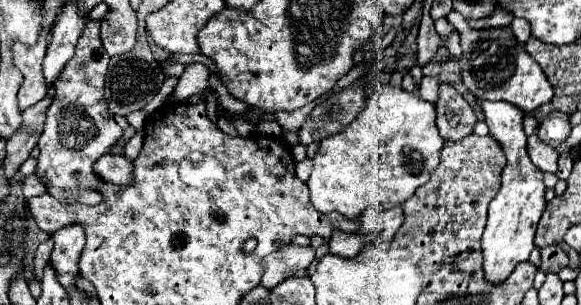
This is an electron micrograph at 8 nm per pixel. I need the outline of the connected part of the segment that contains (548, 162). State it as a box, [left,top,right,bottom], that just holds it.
[523,114,559,174]

